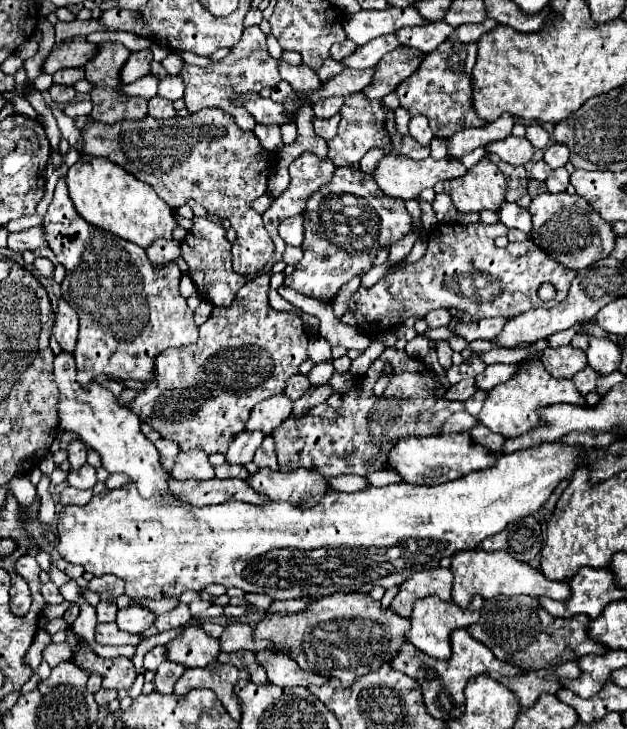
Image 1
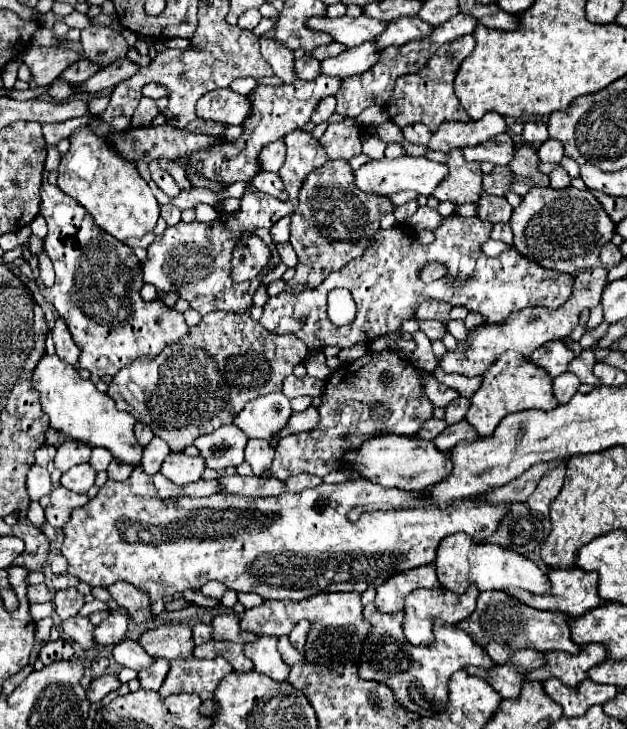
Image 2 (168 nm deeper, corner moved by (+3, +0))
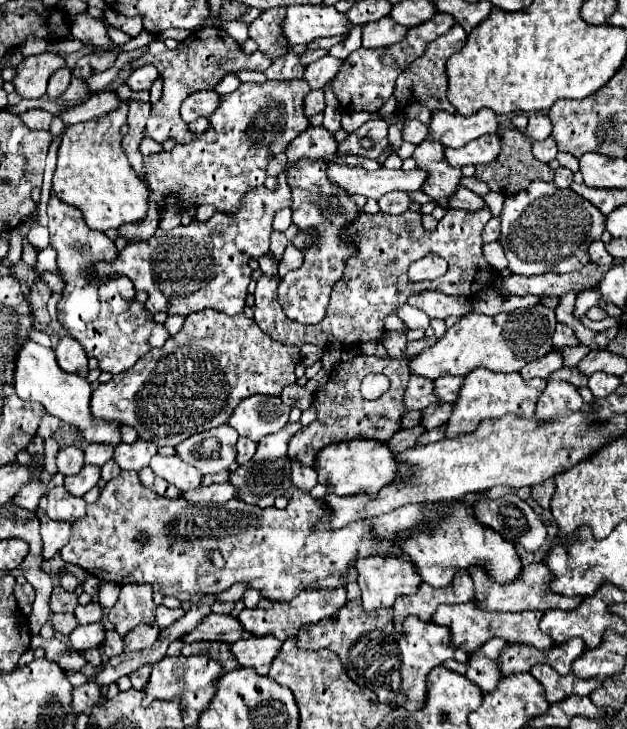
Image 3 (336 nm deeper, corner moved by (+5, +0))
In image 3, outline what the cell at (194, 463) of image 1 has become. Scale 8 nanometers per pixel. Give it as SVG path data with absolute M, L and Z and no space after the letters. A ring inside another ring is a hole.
M154 455L150 461L152 471L166 479L170 485L178 487L180 491L188 491L188 489L196 489L200 487L200 479L202 473L196 471L192 465L180 461L180 457L162 457L162 455Z

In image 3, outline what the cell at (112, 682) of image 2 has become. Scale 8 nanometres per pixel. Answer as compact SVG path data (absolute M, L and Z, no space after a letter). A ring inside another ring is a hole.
M88 681L72 691L72 709L74 713L90 713L90 709L102 699L100 687L94 681Z

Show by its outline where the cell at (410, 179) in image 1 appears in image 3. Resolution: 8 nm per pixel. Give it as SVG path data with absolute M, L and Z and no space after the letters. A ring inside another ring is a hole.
M324 157L328 165L328 177L334 185L342 187L348 193L358 193L370 199L380 199L390 191L420 191L424 181L424 171L394 171L380 167L378 171L366 171L362 167L346 167L332 161L332 157Z

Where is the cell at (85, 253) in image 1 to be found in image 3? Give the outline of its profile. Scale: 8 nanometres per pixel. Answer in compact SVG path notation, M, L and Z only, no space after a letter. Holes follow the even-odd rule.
M54 195L48 201L48 229L50 245L58 253L56 261L60 265L60 277L66 281L58 303L58 321L88 355L94 355L100 361L100 369L122 373L150 349L162 347L168 333L164 325L156 325L144 305L134 299L136 291L132 281L126 281L126 277L120 277L118 281L92 281L92 277L88 277L88 269L96 265L96 261L116 259L118 249L114 243L102 231L90 229L82 219L80 209L66 205Z

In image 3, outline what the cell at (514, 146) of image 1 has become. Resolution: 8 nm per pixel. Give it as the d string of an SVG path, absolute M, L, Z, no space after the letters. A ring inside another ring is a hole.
M484 135L478 137L476 141L470 141L464 147L444 149L444 157L448 165L452 167L464 167L464 165L478 165L478 163L488 163L494 161L500 153L500 139L498 135Z

